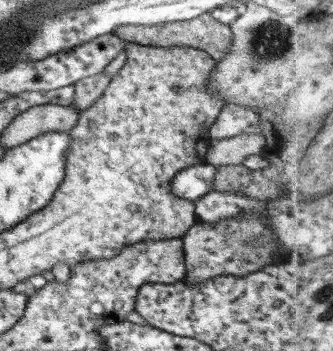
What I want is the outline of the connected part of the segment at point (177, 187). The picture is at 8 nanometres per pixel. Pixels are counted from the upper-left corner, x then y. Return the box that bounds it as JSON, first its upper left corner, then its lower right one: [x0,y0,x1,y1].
[172,164,216,202]

